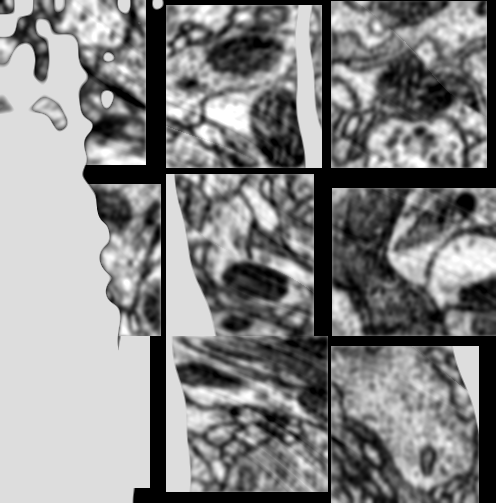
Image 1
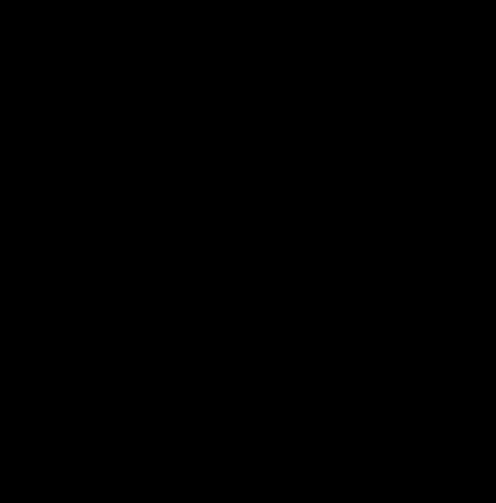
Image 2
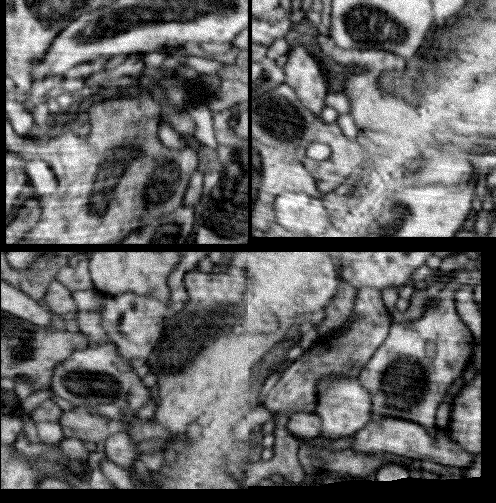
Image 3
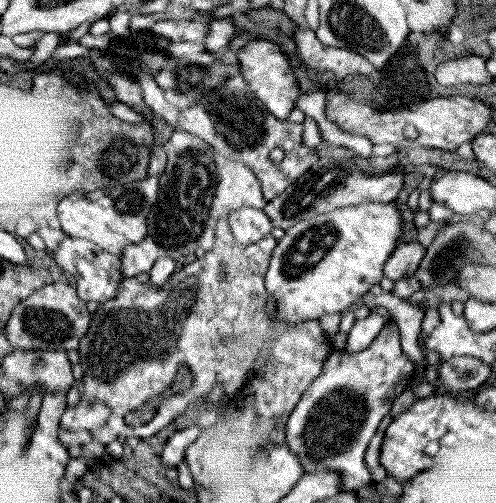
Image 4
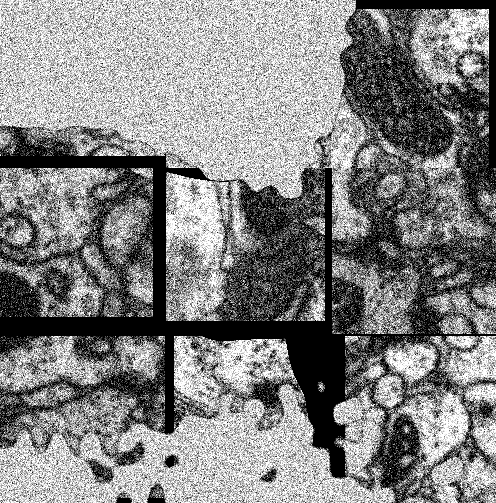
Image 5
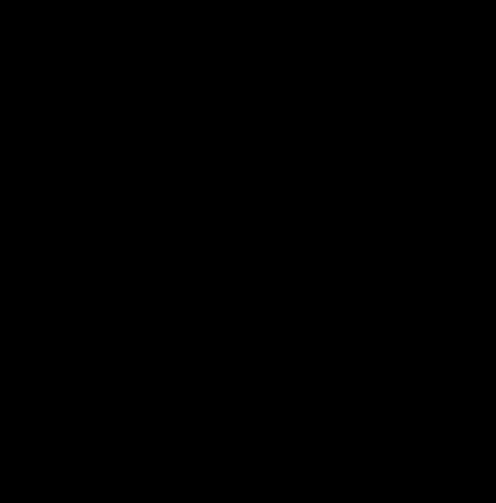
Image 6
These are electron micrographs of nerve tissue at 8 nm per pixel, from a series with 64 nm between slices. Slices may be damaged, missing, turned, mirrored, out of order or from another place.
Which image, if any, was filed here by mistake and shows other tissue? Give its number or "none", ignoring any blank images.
5

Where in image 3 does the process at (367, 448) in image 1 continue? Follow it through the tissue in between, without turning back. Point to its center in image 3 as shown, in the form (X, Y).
(311, 338)

